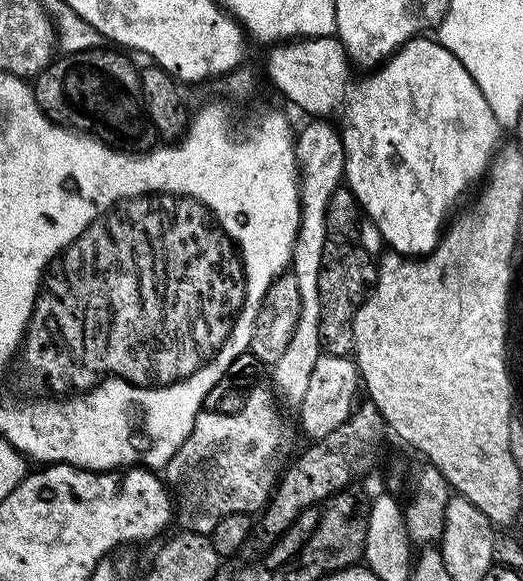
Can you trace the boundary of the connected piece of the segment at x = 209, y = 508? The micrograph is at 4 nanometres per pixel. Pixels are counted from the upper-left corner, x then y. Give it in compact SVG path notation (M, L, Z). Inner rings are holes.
M254 387L246 392L245 409L241 409L241 413L226 415L220 411L200 411L193 421L193 429L189 429L189 437L181 441L177 453L173 453L167 463L165 483L177 504L177 519L183 522L182 526L186 530L210 536L221 517L229 517L229 513L251 515L262 512L271 498L277 482L275 458L283 447L283 419L275 404L276 396L263 387Z

